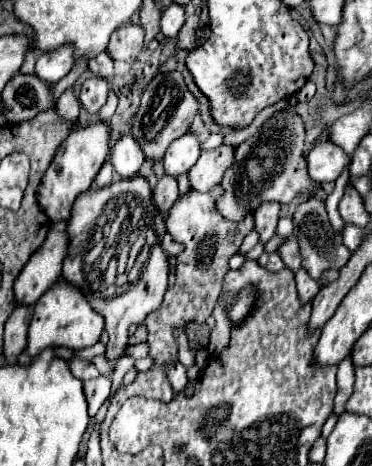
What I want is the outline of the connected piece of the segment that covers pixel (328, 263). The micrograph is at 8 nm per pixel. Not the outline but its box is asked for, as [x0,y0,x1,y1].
[295,198,351,280]

